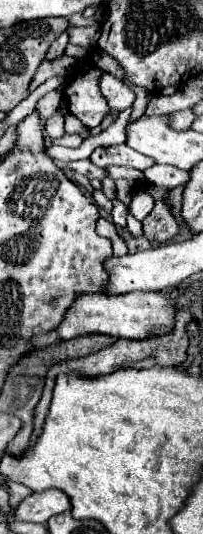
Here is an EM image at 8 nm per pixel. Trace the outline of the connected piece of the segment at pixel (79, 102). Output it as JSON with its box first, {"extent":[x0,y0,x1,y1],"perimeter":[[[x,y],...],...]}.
{"extent":[65,72,109,128],"perimeter":[[[85,72],[81,76],[75,76],[71,84],[65,88],[69,112],[77,116],[87,128],[99,126],[103,116],[109,112],[109,106],[97,86],[97,78],[97,72]]]}

